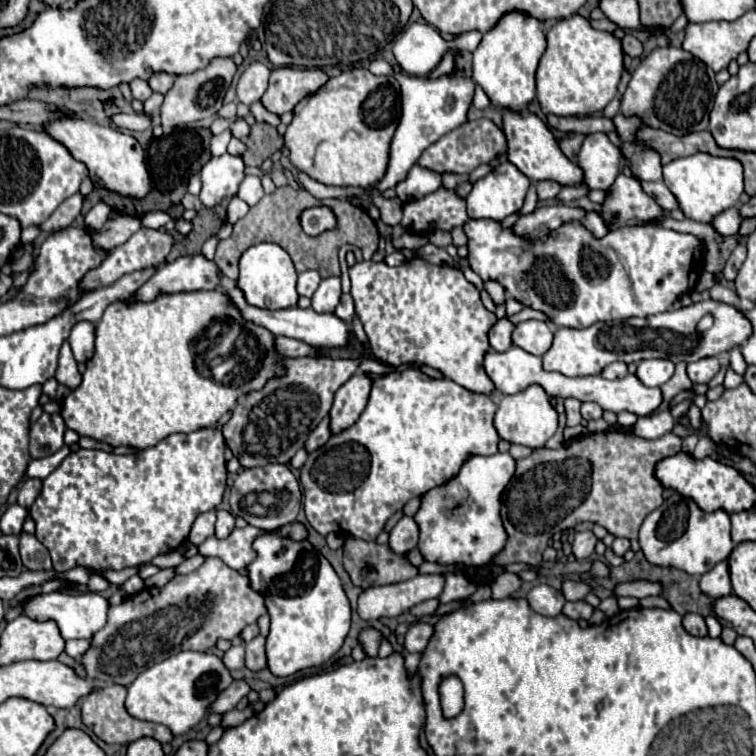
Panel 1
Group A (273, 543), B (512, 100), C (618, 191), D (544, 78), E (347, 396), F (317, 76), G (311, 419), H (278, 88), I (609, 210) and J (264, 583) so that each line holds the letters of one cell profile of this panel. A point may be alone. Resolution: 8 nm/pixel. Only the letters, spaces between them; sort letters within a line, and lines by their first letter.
A J
B
C I
D
E
F H
G

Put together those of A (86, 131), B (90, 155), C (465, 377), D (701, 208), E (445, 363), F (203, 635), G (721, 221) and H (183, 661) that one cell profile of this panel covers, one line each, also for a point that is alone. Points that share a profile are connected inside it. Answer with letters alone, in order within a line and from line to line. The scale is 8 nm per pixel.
A B
C E
D
F
G
H

